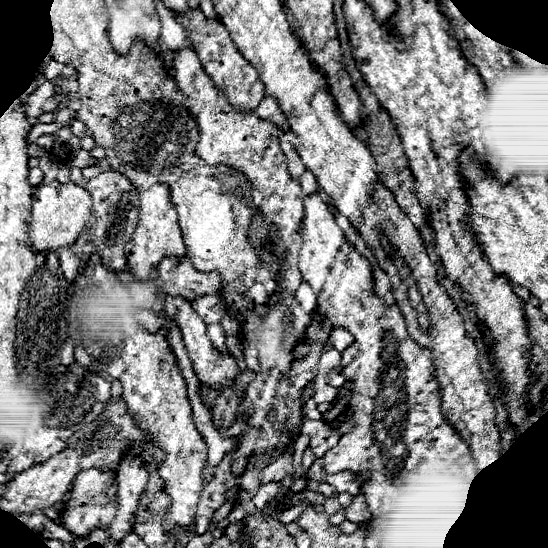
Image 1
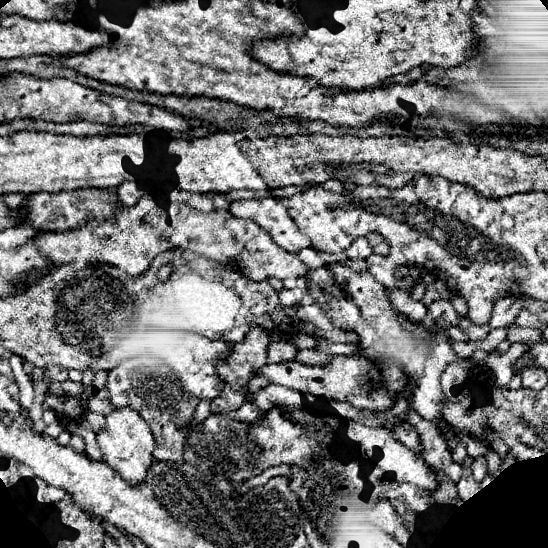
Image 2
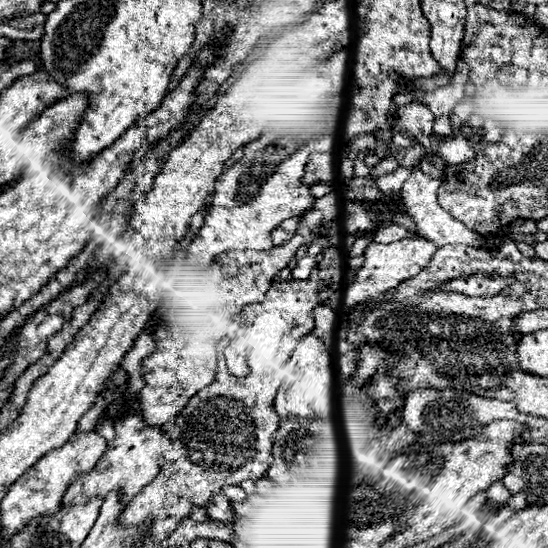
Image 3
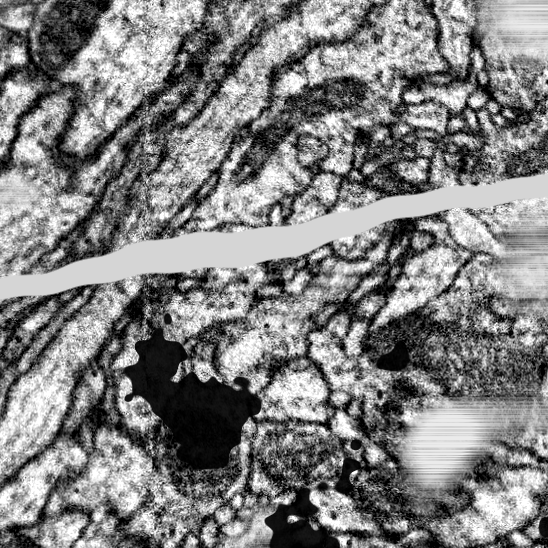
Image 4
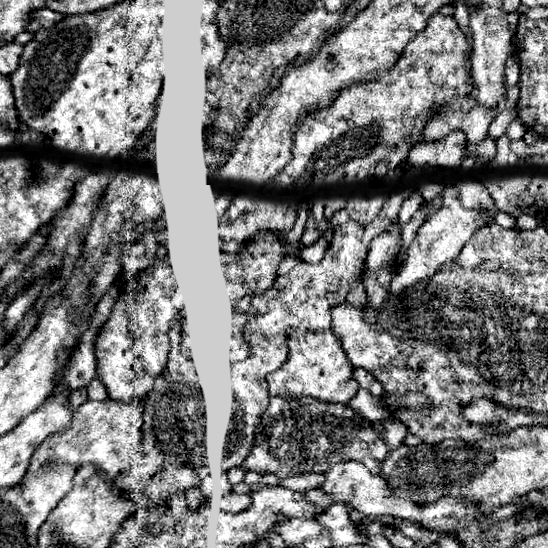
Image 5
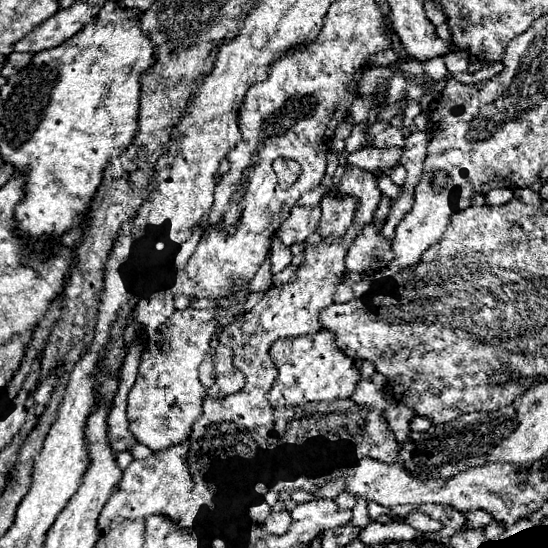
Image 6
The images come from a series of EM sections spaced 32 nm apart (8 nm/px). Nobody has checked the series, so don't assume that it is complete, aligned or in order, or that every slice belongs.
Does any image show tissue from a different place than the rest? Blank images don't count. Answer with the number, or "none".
none

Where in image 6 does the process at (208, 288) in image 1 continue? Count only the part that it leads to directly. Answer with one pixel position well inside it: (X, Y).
(500, 297)

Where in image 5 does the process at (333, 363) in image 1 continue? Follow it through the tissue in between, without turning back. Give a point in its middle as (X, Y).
(354, 145)

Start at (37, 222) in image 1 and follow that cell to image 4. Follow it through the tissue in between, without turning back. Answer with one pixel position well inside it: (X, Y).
(322, 500)

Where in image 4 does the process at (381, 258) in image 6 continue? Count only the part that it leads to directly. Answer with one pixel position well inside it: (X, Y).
(374, 282)

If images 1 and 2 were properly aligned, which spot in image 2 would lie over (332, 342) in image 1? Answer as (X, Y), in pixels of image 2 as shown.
(360, 255)

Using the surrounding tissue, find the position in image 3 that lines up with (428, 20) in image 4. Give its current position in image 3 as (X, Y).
(418, 20)

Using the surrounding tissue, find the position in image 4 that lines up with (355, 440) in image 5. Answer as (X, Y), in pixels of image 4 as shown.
(330, 458)

